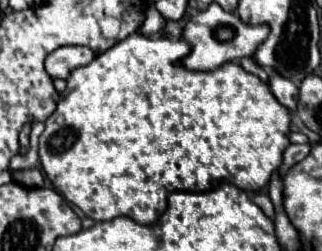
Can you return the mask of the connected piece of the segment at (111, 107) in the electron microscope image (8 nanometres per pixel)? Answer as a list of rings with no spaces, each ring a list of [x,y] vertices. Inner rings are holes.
[[[131,34],[125,40],[111,46],[109,50],[105,50],[103,54],[99,54],[97,58],[93,58],[93,62],[89,62],[87,66],[79,66],[79,68],[71,70],[71,74],[67,78],[67,88],[61,92],[57,110],[47,118],[45,130],[39,136],[39,160],[41,160],[43,172],[51,180],[53,188],[67,202],[81,208],[85,212],[85,216],[93,218],[95,222],[113,220],[117,216],[127,216],[141,226],[153,224],[165,212],[167,196],[171,192],[177,192],[177,190],[205,192],[205,190],[211,190],[213,186],[217,186],[217,182],[221,182],[221,180],[227,180],[245,192],[261,190],[269,182],[271,174],[279,168],[283,150],[289,146],[289,122],[291,122],[289,110],[285,106],[281,106],[277,102],[277,98],[273,98],[273,94],[265,82],[261,82],[255,74],[245,72],[235,62],[227,62],[211,72],[191,72],[181,66],[175,66],[175,62],[181,60],[187,52],[189,52],[189,44],[183,40],[167,40],[165,36],[161,36],[159,40],[151,40],[141,34]]]

